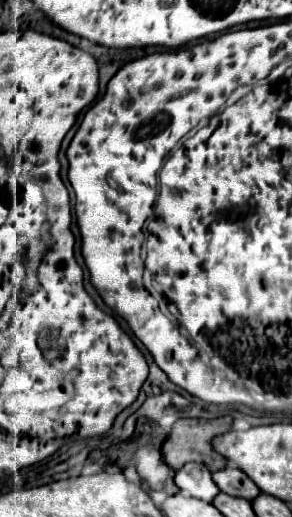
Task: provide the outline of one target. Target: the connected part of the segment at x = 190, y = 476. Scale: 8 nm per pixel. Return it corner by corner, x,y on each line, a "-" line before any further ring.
186,463
176,471
174,483
182,495
196,497
200,501
212,501
220,493
210,477
210,471
202,463

